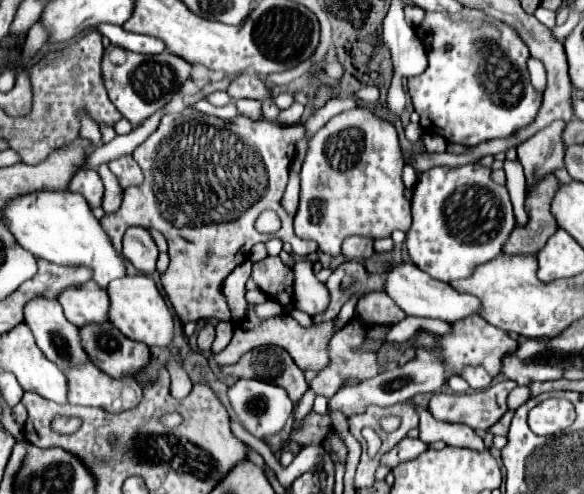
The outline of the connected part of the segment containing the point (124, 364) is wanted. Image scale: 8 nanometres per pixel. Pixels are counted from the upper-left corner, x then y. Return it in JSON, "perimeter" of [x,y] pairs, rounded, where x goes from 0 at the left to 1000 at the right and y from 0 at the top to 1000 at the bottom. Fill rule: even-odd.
{"perimeter":[[[188,652],[147,656],[137,664],[137,684],[158,737],[192,765],[233,757],[253,737],[253,700],[216,684]]]}

